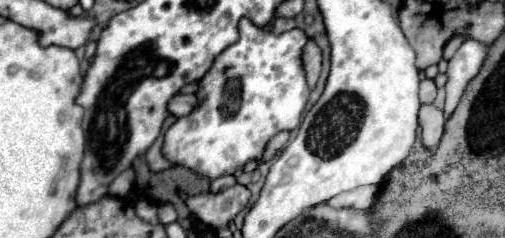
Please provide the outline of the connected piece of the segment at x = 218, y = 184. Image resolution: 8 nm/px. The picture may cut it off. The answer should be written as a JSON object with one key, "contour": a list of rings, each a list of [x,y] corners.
{"contour":[[[225,174],[225,176],[219,176],[219,178],[215,178],[213,182],[211,182],[211,192],[217,192],[217,190],[225,190],[225,188],[231,188],[231,186],[235,186],[237,184],[237,178],[235,176],[231,176],[231,174]]]}

